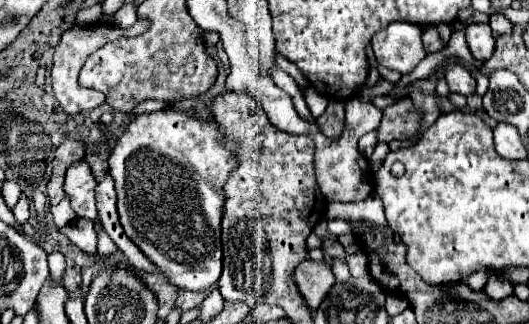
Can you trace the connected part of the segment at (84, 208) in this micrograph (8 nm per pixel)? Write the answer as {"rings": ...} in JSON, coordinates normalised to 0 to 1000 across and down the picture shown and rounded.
{"rings":[[[144,494],[125,525],[125,562],[121,586],[136,611],[136,642],[144,642],[144,660],[155,673],[181,673],[181,623],[178,623],[178,580],[181,549],[174,543],[174,525],[166,500]]]}

